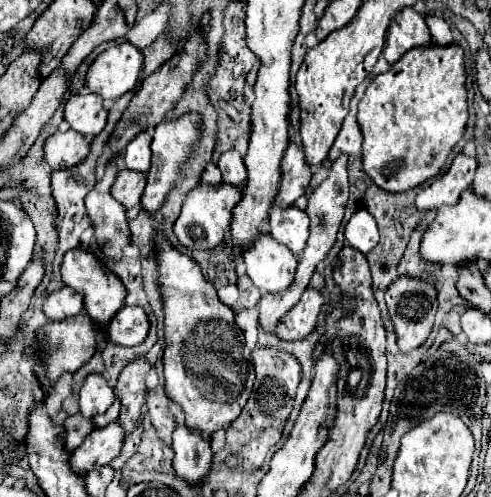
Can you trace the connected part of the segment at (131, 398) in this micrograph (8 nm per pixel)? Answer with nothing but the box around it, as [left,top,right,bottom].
[114,361,152,433]

